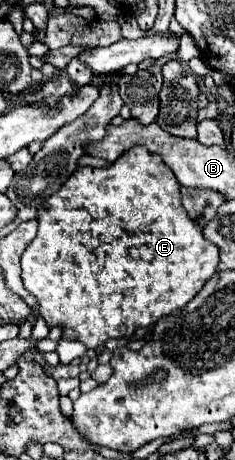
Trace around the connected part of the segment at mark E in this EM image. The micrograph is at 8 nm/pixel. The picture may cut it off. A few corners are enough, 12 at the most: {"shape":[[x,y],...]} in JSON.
{"shape":[[143,146],[77,168],[21,256],[97,348],[181,310],[219,250]]}

